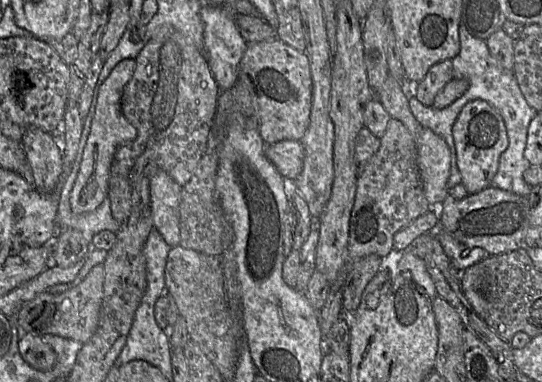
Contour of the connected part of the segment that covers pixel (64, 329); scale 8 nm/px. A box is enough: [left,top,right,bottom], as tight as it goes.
[17,263,104,342]

